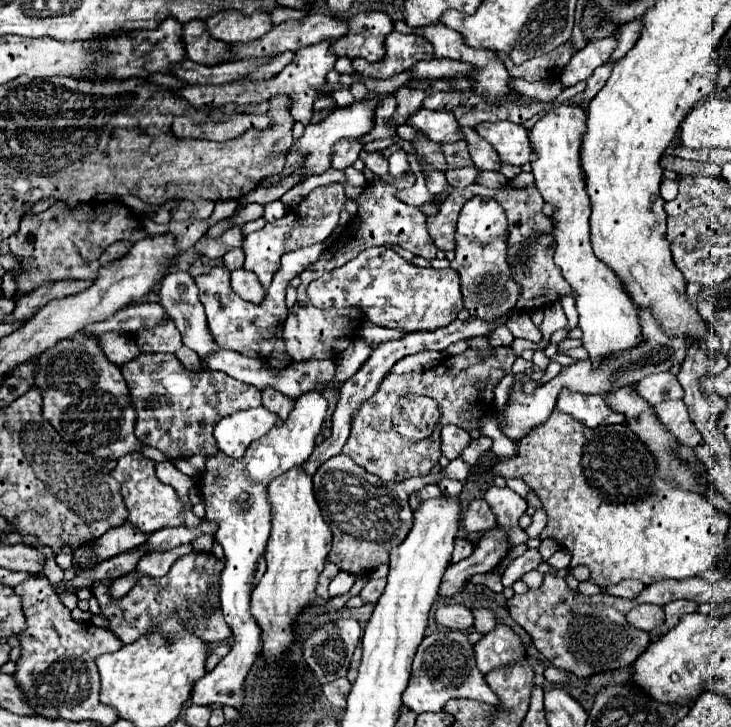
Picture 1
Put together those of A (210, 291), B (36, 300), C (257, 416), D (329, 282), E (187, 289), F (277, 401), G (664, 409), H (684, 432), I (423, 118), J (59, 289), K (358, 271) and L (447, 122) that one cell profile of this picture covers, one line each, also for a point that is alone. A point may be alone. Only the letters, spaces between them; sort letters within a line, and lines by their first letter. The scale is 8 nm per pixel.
A
B J
C
D K
E
F
G H
I L

